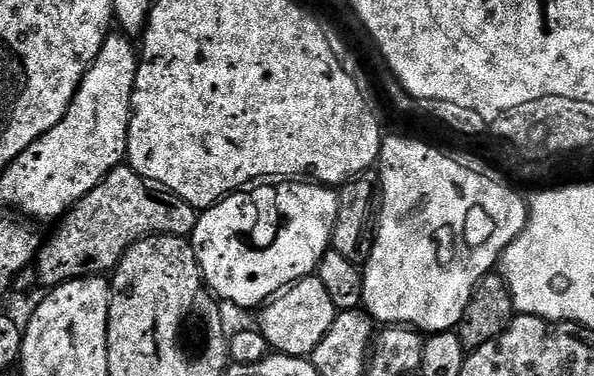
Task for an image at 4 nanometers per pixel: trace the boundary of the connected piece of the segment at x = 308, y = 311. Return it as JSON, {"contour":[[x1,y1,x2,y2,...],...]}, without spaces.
{"contour":[[319,276,302,277,258,310,257,328,275,353,307,359,317,347,317,343,325,339,325,331,333,327,336,312,333,299,329,299,329,291,325,291]]}

